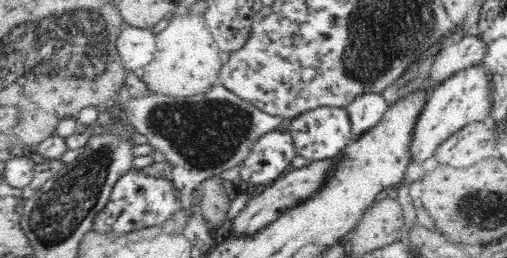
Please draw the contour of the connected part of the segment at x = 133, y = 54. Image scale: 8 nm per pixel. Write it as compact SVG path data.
M127 26L116 40L116 48L124 69L140 75L141 70L153 59L156 52L153 29Z

